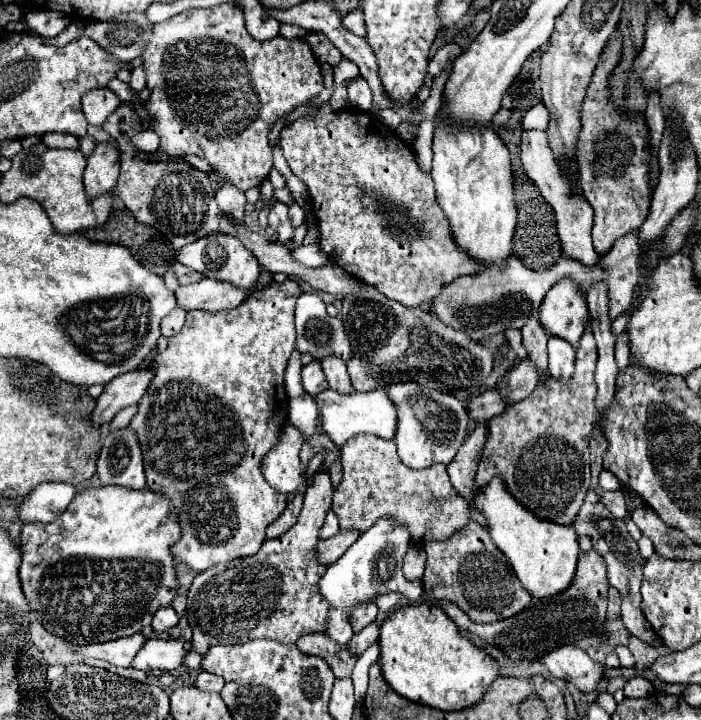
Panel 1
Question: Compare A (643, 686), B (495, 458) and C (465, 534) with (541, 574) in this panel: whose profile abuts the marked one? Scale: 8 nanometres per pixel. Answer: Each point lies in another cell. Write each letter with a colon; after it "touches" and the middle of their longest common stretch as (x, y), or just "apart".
A: apart
B: touches (521, 503)
C: touches (509, 562)

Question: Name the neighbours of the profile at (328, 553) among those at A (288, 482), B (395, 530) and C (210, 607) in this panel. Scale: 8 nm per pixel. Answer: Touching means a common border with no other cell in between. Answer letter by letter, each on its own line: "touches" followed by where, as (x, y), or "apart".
A: apart
B: touches (346, 551)
C: touches (315, 556)

